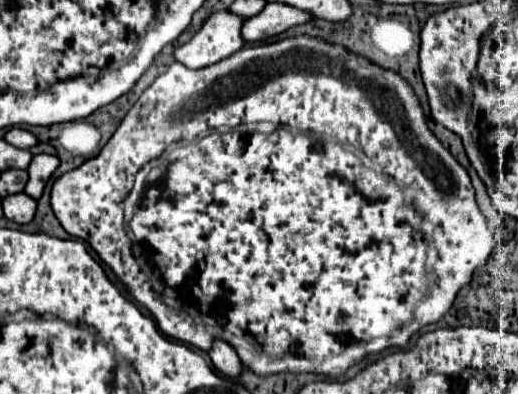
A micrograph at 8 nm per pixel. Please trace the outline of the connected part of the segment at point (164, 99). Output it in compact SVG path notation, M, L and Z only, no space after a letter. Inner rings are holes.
M294 35L294 37L288 37L288 39L280 39L280 41L276 41L276 43L266 43L266 45L252 45L252 47L244 47L244 49L242 49L242 51L236 51L236 53L234 53L234 55L230 55L230 59L222 59L222 63L218 63L218 65L208 65L208 67L202 67L202 69L188 69L188 67L186 67L186 65L182 65L182 63L178 63L178 61L176 61L176 63L172 63L172 65L170 65L170 67L168 67L168 71L166 71L166 73L162 73L162 75L160 75L160 77L158 77L158 79L156 79L156 81L154 81L154 83L152 83L152 85L150 85L150 87L148 87L148 89L146 89L146 91L144 91L144 93L142 93L142 95L140 95L140 99L138 99L138 101L136 101L136 105L134 105L134 107L132 107L132 109L130 109L130 111L128 111L128 113L126 113L126 117L124 117L124 119L122 119L122 123L120 123L120 127L118 127L118 129L116 129L116 131L114 131L114 135L112 135L112 137L110 137L110 141L108 141L108 143L106 143L106 145L104 145L104 147L102 147L102 149L100 149L100 153L98 153L98 155L96 155L96 157L92 157L92 159L88 159L88 161L86 161L86 163L82 163L82 165L80 165L80 167L78 167L78 169L72 169L72 171L68 171L68 173L64 173L64 175L60 175L60 177L58 177L58 179L56 179L56 181L54 181L54 185L52 185L52 199L50 199L50 205L52 205L52 209L54 209L54 215L56 215L56 217L58 217L58 221L60 221L60 225L62 225L62 227L64 227L64 229L66 229L66 233L70 233L70 235L72 235L72 237L78 237L78 239L84 239L84 241L88 241L88 243L90 243L90 245L92 245L92 249L94 249L94 251L96 251L96 253L98 253L98 257L100 257L100 259L102 259L102 261L104 261L104 263L106 263L106 265L108 265L108 267L110 267L110 269L112 269L112 271L114 271L114 273L116 273L116 277L118 277L118 281L120 281L120 283L122 283L122 285L124 285L124 287L126 287L126 291L128 291L128 293L130 293L130 295L132 295L132 297L134 297L134 299L136 299L136 301L138 301L138 303L140 303L140 305L144 305L144 307L146 307L146 309L148 309L148 311L150 311L150 313L152 313L152 315L154 315L154 317L156 317L156 319L158 319L158 327L160 327L160 331L162 331L162 333L164 333L164 335L168 335L168 337L174 337L174 339L178 339L178 341L184 341L184 343L192 343L192 345L196 345L196 347L198 347L198 349L202 349L202 351L210 351L210 349L212 349L212 345L214 345L214 341L216 341L216 339L222 339L222 341L226 341L226 343L230 343L230 345L232 345L232 347L234 347L234 349L236 349L236 353L238 353L238 357L240 357L240 359L242 359L242 363L244 363L244 365L246 365L246 367L248 367L248 369L250 369L250 371L252 371L252 373L256 373L256 375L260 375L260 377L268 377L268 375L278 375L278 373L318 373L318 375L328 375L328 377L342 377L342 375L344 375L344 373L346 373L346 371L347 371L347 370L348 370L348 369L349 369L349 368L350 368L350 367L352 367L352 366L353 366L353 365L354 365L354 363L357 363L357 362L360 362L360 361L362 361L362 360L363 360L363 359L364 359L364 358L365 358L365 357L366 357L366 356L367 356L367 355L369 355L369 354L379 354L379 353L381 353L381 352L383 352L383 351L384 351L384 350L386 350L386 349L388 349L388 348L390 348L390 347L397 347L397 348L405 348L405 347L406 347L406 346L407 346L407 344L408 344L408 343L409 343L409 340L410 340L410 338L411 338L411 336L412 336L412 335L413 335L413 334L414 334L414 333L416 333L416 332L418 332L418 331L419 331L419 330L420 330L420 329L421 329L421 328L422 328L422 327L424 327L424 326L426 326L426 325L428 325L428 324L431 324L431 323L435 323L435 322L437 322L437 321L439 321L439 320L440 320L440 319L441 319L441 318L442 318L442 317L443 317L443 316L444 316L444 315L446 315L446 313L448 313L448 311L450 311L450 308L451 308L451 307L452 307L452 306L453 306L453 303L454 303L454 300L455 300L455 298L456 298L456 295L457 295L457 293L458 293L458 290L460 290L460 289L461 289L461 288L462 288L462 287L464 287L464 285L466 285L466 283L468 283L468 281L470 281L470 279L472 279L472 273L474 273L474 271L476 271L476 269L478 269L478 268L479 268L479 267L482 267L482 265L486 265L486 261L488 261L488 257L490 257L490 255L492 255L492 251L494 251L494 249L496 249L496 245L498 245L498 239L496 239L496 233L494 233L494 231L492 231L492 229L490 229L490 227L488 227L488 219L486 219L486 217L484 217L484 213L482 213L482 211L480 211L480 207L478 207L478 203L476 203L476 195L474 195L474 187L472 187L472 183L470 183L470 175L468 175L468 171L466 171L466 169L464 169L464 167L462 167L462 165L460 165L460 163L458 163L458 161L456 161L456 157L454 157L454 155L452 155L452 153L450 153L450 151L448 151L448 149L446 149L446 147L444 147L444 145L442 145L442 143L440 143L440 139L438 139L438 137L436 137L436 135L434 135L434 133L432 133L432 131L430 131L430 129L428 129L428 125L426 125L426 117L424 117L424 111L422 111L422 105L420 105L420 99L418 99L418 97L416 97L416 93L414 93L414 89L412 89L412 87L410 87L410 83L408 83L408 81L406 81L406 79L404 79L404 77L400 77L400 75L398 75L398 73L396 73L396 71L388 71L388 69L384 69L384 67L380 67L380 65L374 65L374 63L370 63L370 59L368 59L368 57L364 57L364 55L358 55L358 53L354 53L354 51L348 51L348 49L346 49L346 47L344 47L344 45L338 45L338 43L328 43L328 41L324 41L324 39L320 39L320 37L312 37L312 35ZM256 121L270 121L270 123L282 123L282 125L280 125L280 127L276 127L276 129L274 129L274 131L270 131L270 133L256 133L256 131L236 131L236 125L240 125L240 123L256 123ZM222 125L228 125L228 127L232 127L232 129L230 129L230 131L228 131L228 133L216 133L216 131L214 131L214 129L216 129L216 127L222 127ZM180 139L188 139L188 141L190 141L190 143L178 143L178 145L176 145L176 147L174 147L174 149L172 149L172 151L170 151L170 153L169 153L169 152L168 152L168 151L165 151L165 152L164 152L164 153L163 153L163 154L162 154L162 155L161 155L161 156L162 156L162 157L160 157L160 153L162 153L162 151L164 151L164 149L166 149L166 147L168 147L168 145L170 145L170 143L176 143L176 141L180 141ZM162 164L166 164L166 171L164 171L164 177L162 177L162 179L158 179L158 181L154 181L154 185L150 185L150 187L148 187L148 189L146 189L146 191L144 191L144 190L145 190L145 185L146 185L146 180L147 180L147 175L148 175L148 173L149 173L149 172L150 172L150 171L151 171L151 169L152 169L152 168L153 168L153 167L154 167L154 166L157 166L157 165L162 165ZM214 185L226 185L226 191L214 191ZM122 221L124 221L124 224L125 224L125 222L127 222L127 223L129 223L129 222L130 222L130 227L132 227L132 231L134 231L134 235L136 235L136 239L138 239L138 241L142 241L142 243L146 243L146 245L148 245L148 255L150 255L150 257L148 257L148 263L150 263L150 265L152 265L152 269L154 269L154 273L156 273L156 277L158 277L158 279L160 279L160 283L164 283L164 285L166 285L166 287L164 287L164 293L162 293L162 295L166 295L166 297L170 297L170 299L174 299L174 303L172 303L172 307L168 307L168 305L166 305L166 303L164 303L164 301L160 301L160 297L158 297L158 295L156 295L156 293L154 293L154 291L152 291L152 285L150 285L150 279L148 279L148 275L146 275L146 273L144 273L144 271L142 271L142 267L140 267L140 263L138 263L138 261L136 261L136 259L134 259L134 257L132 257L132 249L130 249L130 239L128 239L128 237L126 237L126 233L124 233L124 229L122 229Z

